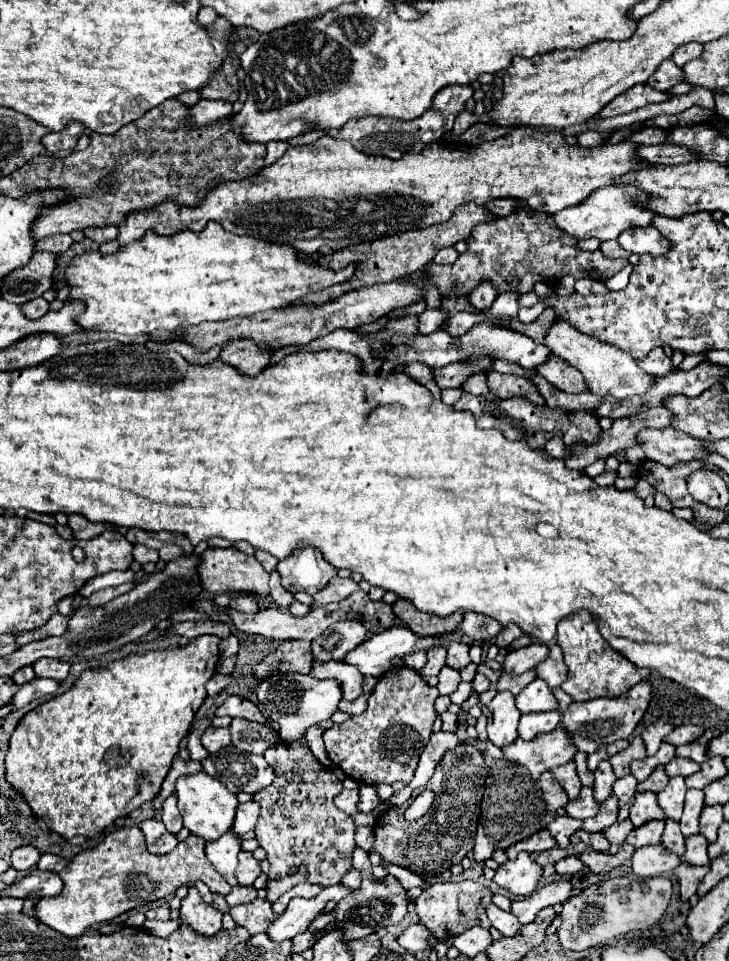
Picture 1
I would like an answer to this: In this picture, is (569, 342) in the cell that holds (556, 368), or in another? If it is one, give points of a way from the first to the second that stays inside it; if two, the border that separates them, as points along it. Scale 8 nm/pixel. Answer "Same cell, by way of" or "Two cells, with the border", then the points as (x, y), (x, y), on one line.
Two cells, with the border (553, 355), (558, 355), (558, 358), (564, 359), (569, 365), (580, 371), (590, 391)

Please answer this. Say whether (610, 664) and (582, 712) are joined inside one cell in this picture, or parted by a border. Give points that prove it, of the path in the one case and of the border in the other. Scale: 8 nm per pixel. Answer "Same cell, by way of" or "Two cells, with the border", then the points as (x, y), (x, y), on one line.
Two cells, with the border (574, 702), (587, 702), (598, 698), (619, 698), (620, 696), (627, 694), (628, 690), (631, 690), (637, 683), (649, 680)

